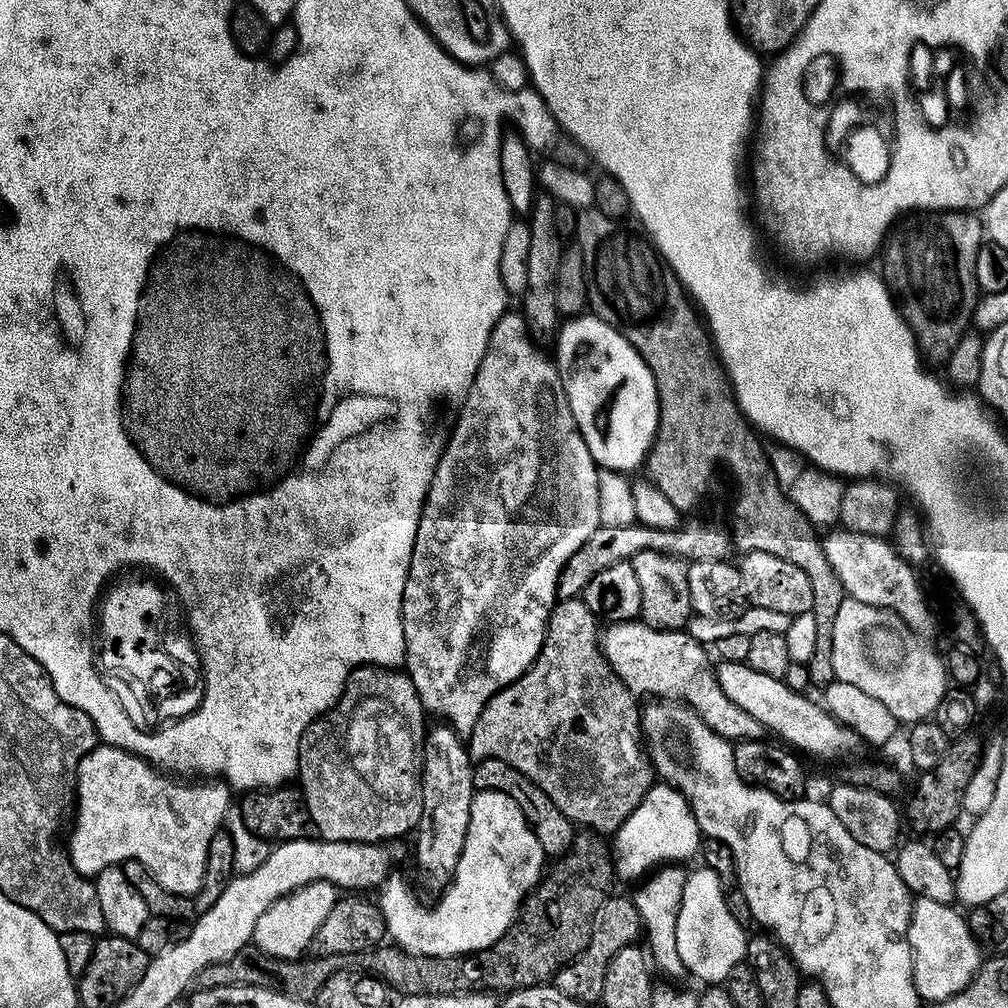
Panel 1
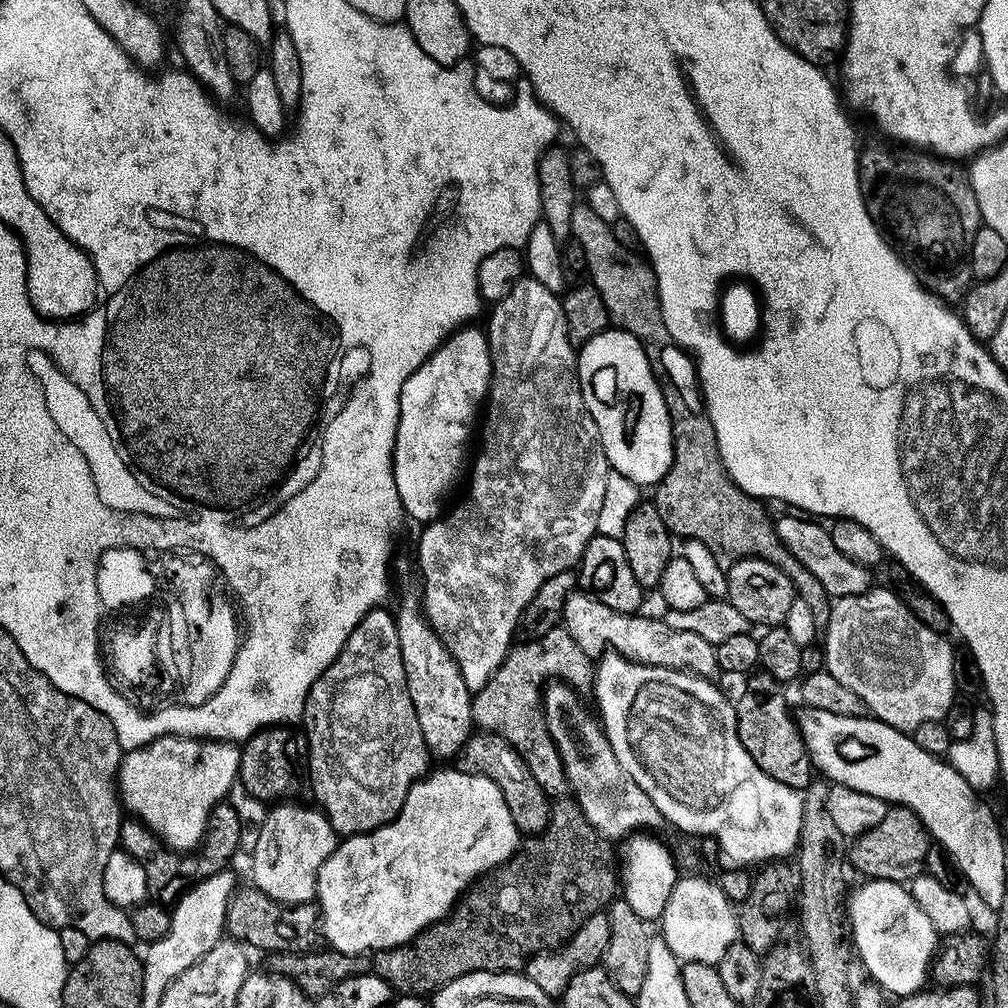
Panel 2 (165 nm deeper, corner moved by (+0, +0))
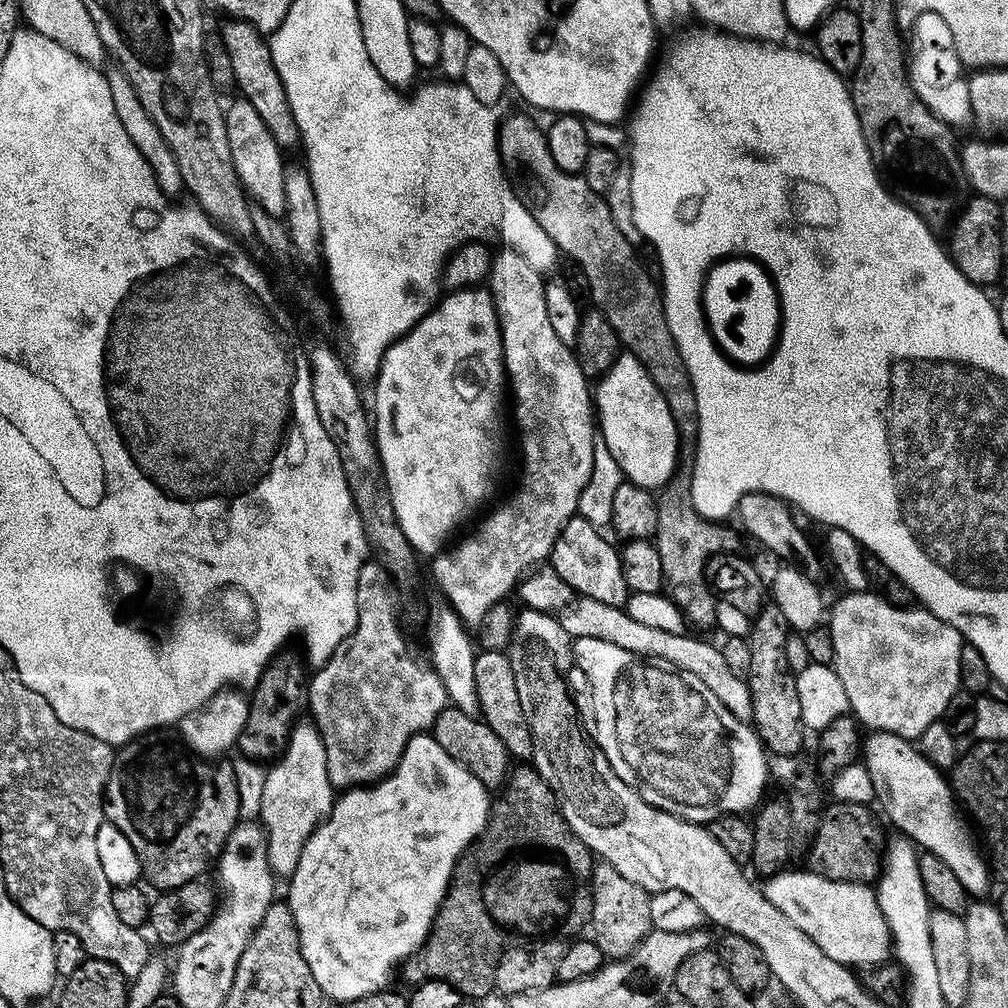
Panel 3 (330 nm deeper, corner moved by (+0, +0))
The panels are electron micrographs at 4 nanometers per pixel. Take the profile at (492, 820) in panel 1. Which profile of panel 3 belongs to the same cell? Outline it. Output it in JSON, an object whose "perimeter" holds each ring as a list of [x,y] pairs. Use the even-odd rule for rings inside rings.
{"perimeter":[[[430,734],[412,736],[408,739],[408,745],[404,747],[402,758],[396,763],[391,773],[382,780],[376,781],[371,786],[357,786],[341,791],[335,797],[332,805],[332,813],[327,820],[316,827],[316,831],[310,834],[306,846],[302,846],[302,858],[298,858],[298,866],[294,874],[287,881],[288,897],[286,903],[294,914],[294,922],[298,930],[298,938],[302,946],[302,958],[306,958],[306,966],[310,966],[310,974],[314,974],[314,982],[318,982],[321,993],[332,1000],[347,1002],[366,998],[366,994],[385,991],[389,987],[388,971],[396,963],[407,961],[409,956],[415,956],[416,951],[424,944],[424,939],[432,931],[432,923],[436,919],[436,912],[448,890],[452,877],[453,866],[460,856],[468,849],[468,845],[484,831],[488,824],[490,811],[490,792],[484,787],[484,783],[470,770],[466,770]]]}

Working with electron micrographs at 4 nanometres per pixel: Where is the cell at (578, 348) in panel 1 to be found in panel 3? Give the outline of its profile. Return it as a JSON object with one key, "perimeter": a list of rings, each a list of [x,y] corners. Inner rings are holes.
{"perimeter":[[[621,354],[610,366],[610,370],[599,377],[594,388],[594,408],[598,413],[598,432],[606,442],[610,454],[624,471],[625,477],[631,483],[649,490],[663,489],[677,471],[678,461],[678,423],[672,417],[672,408],[666,397],[660,393],[660,384],[650,378],[650,374],[638,362],[638,358],[631,354]]]}

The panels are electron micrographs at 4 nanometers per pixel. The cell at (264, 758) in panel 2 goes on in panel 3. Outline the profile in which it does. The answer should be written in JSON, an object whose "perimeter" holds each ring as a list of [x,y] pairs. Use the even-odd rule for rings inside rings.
{"perimeter":[[[277,651],[268,661],[268,666],[256,685],[250,689],[246,726],[242,726],[242,734],[238,741],[241,757],[259,762],[275,761],[286,750],[292,730],[301,719],[300,711],[305,711],[308,702],[306,672],[304,676],[306,660],[299,651],[288,651]]]}

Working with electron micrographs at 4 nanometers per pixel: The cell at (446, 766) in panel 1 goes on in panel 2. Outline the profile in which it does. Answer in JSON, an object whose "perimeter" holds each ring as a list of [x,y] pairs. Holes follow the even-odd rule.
{"perimeter":[[[408,580],[401,586],[400,597],[396,600],[396,612],[394,608],[394,623],[398,630],[398,642],[406,670],[406,686],[410,702],[414,702],[414,714],[418,714],[418,726],[422,726],[422,738],[426,738],[429,757],[433,761],[448,762],[451,761],[448,760],[451,756],[452,759],[459,757],[462,746],[474,731],[474,694],[466,686],[466,678],[462,678],[458,662],[454,662],[450,650],[424,617],[422,588],[413,580]]]}

